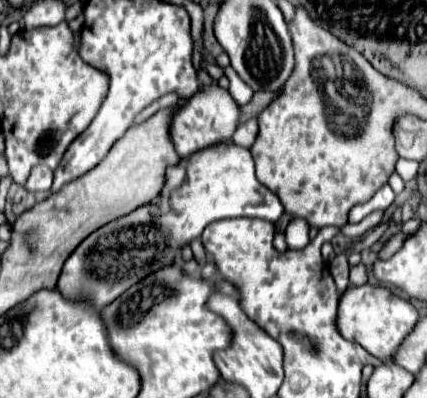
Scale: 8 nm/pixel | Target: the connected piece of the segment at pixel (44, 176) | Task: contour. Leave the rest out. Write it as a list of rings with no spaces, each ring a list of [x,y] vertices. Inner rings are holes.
[[[34,166],[34,170],[30,172],[30,176],[28,176],[24,186],[30,192],[50,190],[50,186],[52,186],[52,170],[48,166]]]

